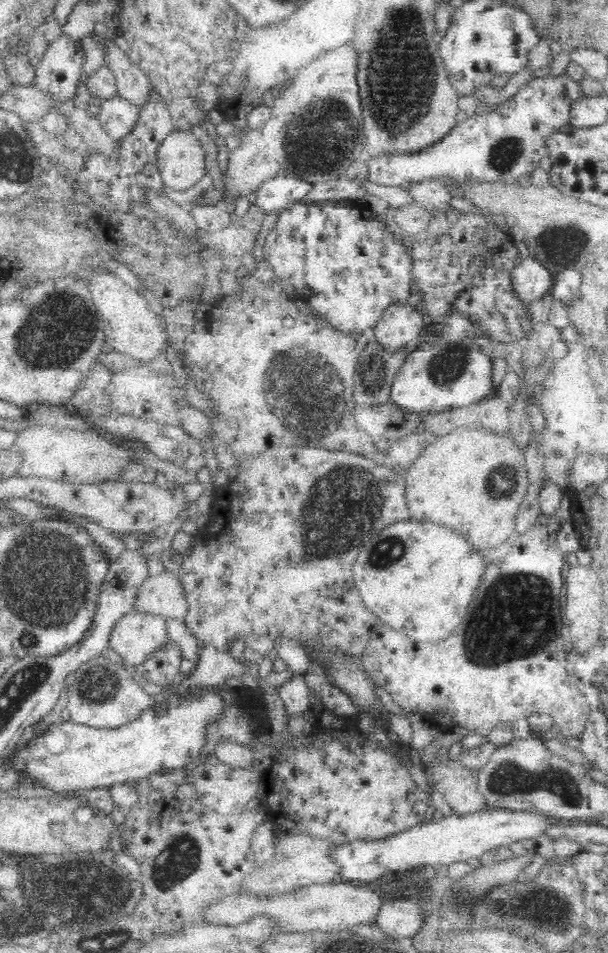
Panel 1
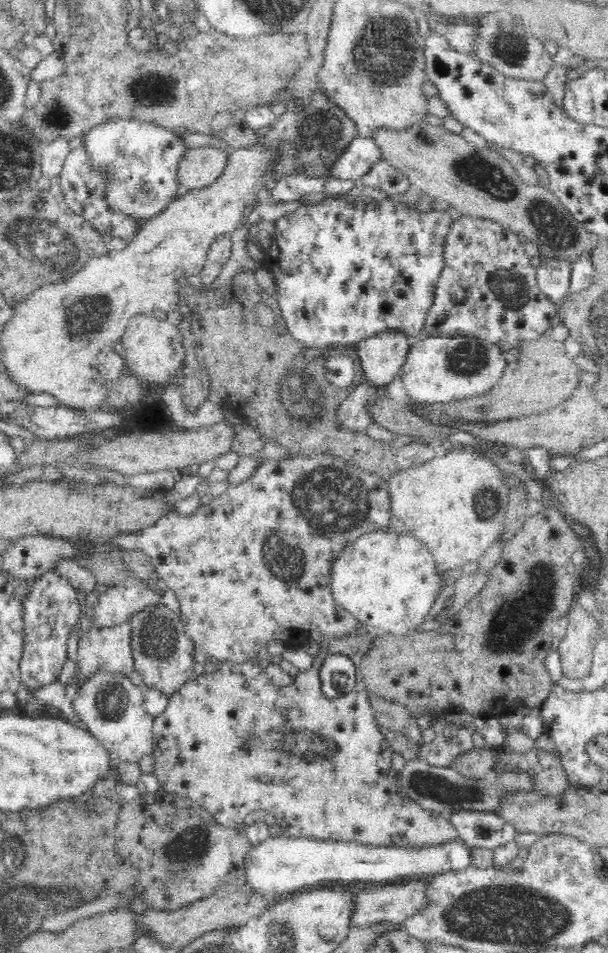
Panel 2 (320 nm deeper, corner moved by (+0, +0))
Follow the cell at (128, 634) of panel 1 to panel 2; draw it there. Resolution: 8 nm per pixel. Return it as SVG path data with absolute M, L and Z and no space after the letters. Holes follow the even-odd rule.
M130 621L110 627L93 626L81 636L76 658L79 670L77 686L96 669L128 675L135 670L131 626Z

